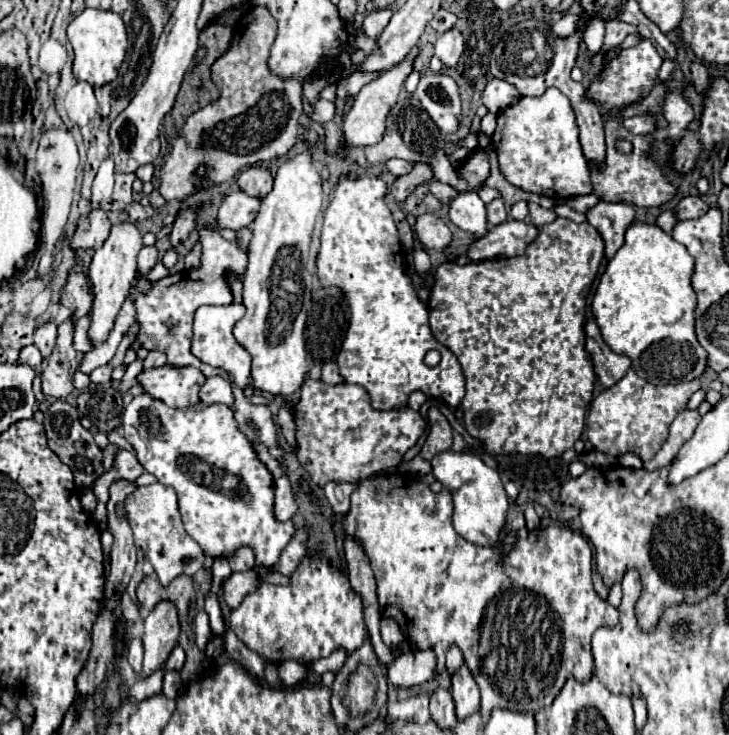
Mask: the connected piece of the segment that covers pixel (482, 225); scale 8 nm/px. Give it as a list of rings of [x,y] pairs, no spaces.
[[[460,193],[450,203],[450,221],[460,227],[462,231],[468,231],[476,237],[486,235],[488,231],[488,219],[486,219],[486,205],[478,197],[478,193]]]

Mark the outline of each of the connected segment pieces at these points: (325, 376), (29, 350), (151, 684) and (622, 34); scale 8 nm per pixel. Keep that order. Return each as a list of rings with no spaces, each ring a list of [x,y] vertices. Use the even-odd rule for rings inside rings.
[[[329,361],[322,366],[322,381],[328,385],[336,385],[342,383],[342,375],[338,373],[338,365],[334,361]]]
[[[28,345],[20,351],[20,357],[18,357],[18,363],[24,363],[24,365],[30,365],[30,367],[40,367],[42,365],[42,355],[38,351],[36,345]]]
[[[158,669],[152,675],[148,675],[146,679],[138,679],[130,689],[128,689],[128,699],[130,703],[148,699],[152,695],[158,695],[162,691],[162,677],[164,677],[166,669]]]
[[[608,21],[602,51],[608,53],[610,49],[614,49],[614,45],[620,45],[626,39],[626,35],[630,35],[630,33],[638,33],[638,27],[624,23],[624,21]]]

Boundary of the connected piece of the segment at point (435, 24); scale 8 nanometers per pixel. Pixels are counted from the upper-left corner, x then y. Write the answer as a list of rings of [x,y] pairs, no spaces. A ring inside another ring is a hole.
[[[440,8],[434,15],[433,19],[428,23],[433,29],[439,33],[450,30],[457,21],[457,16]]]

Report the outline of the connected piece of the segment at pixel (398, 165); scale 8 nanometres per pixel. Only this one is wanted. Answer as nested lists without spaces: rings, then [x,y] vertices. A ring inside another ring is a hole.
[[[388,159],[388,161],[384,163],[384,167],[386,167],[388,173],[392,173],[392,175],[396,175],[396,177],[406,175],[406,173],[412,169],[412,165],[410,165],[408,161],[404,161],[404,159]]]

